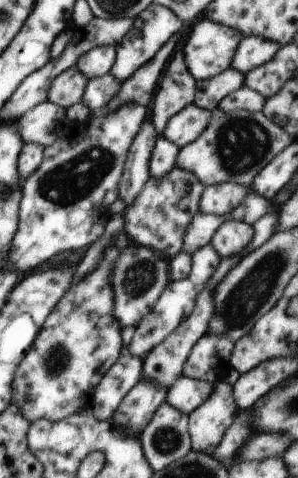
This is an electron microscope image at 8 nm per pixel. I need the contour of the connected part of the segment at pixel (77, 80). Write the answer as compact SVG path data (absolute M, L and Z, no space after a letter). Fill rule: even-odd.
M76 66L70 67L58 75L58 78L50 85L47 100L66 111L67 108L81 102L88 81Z

